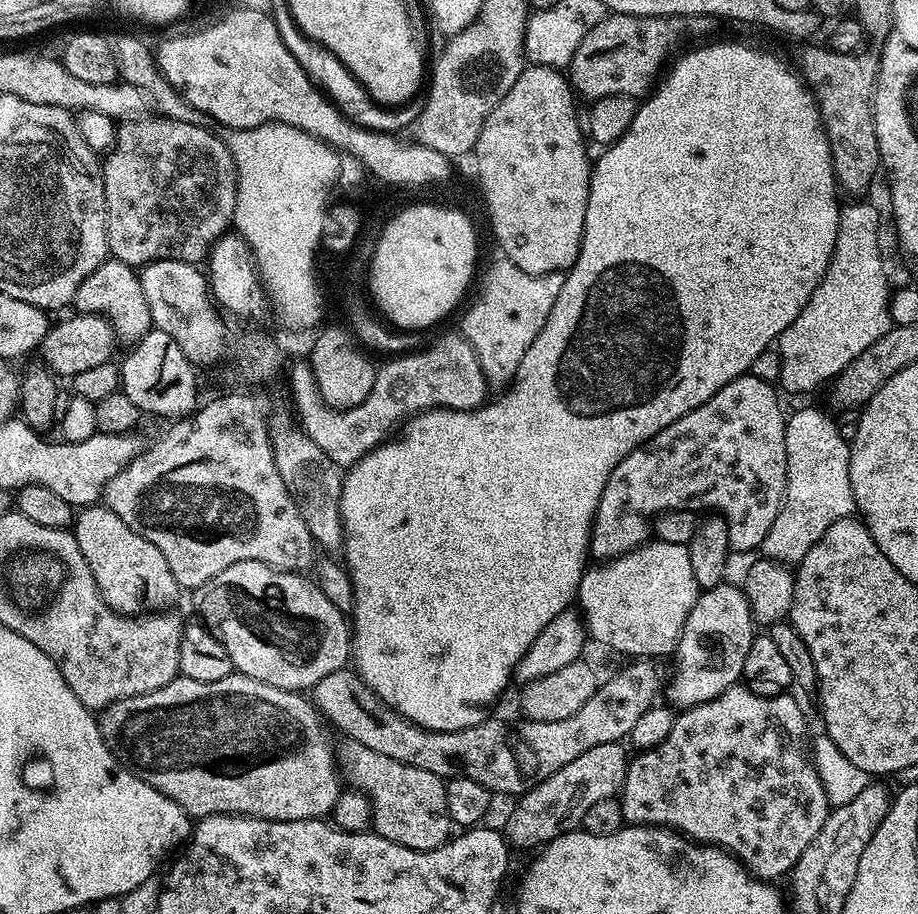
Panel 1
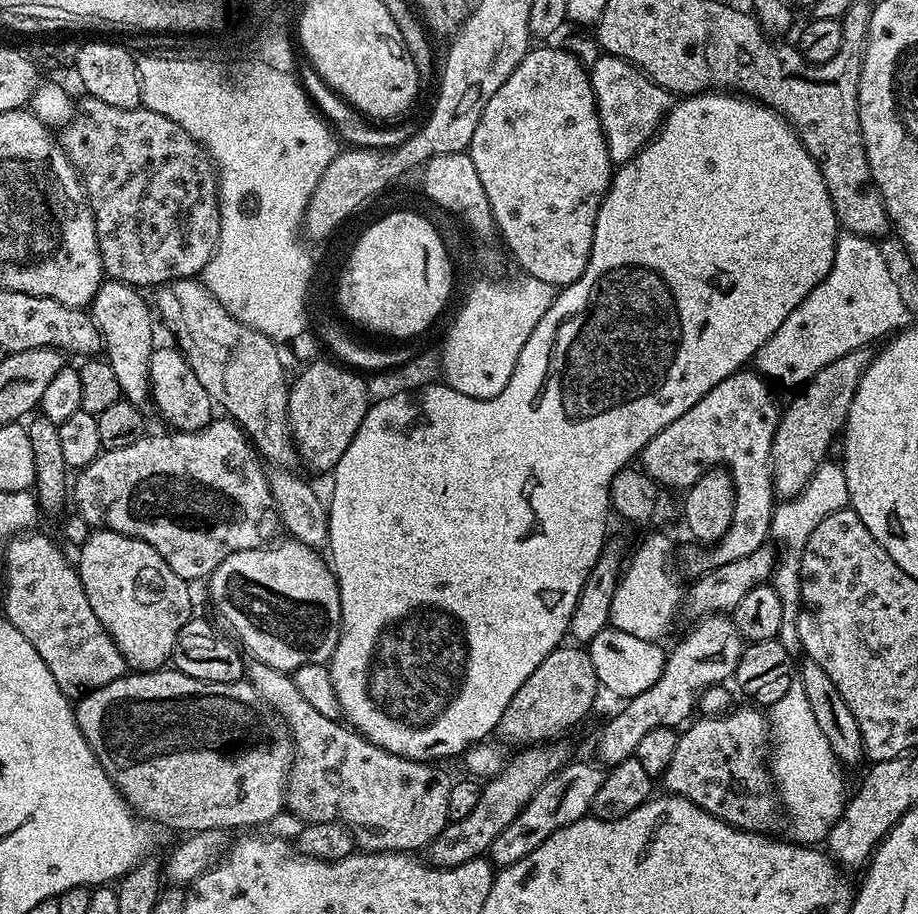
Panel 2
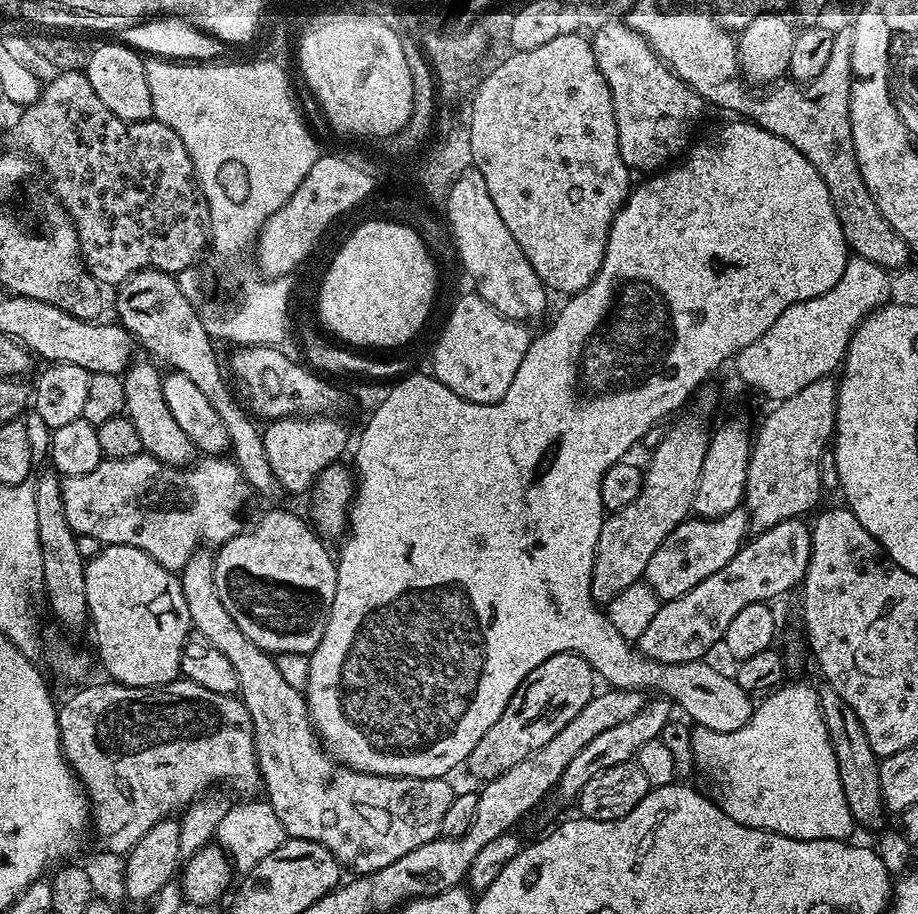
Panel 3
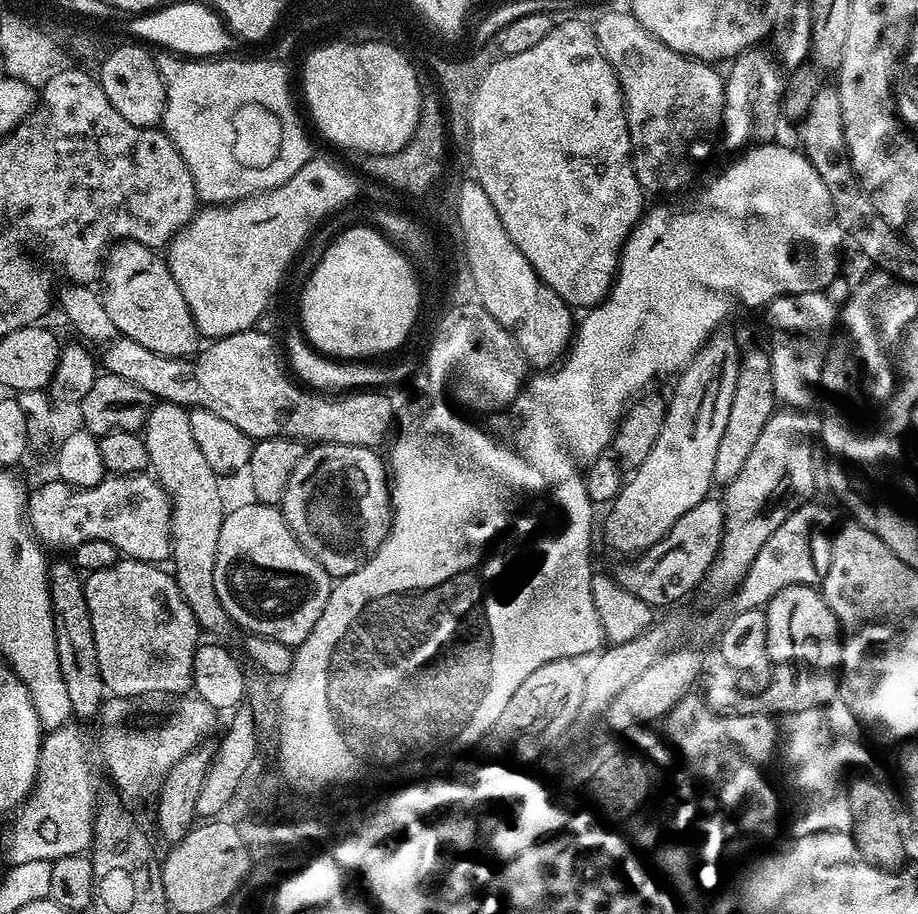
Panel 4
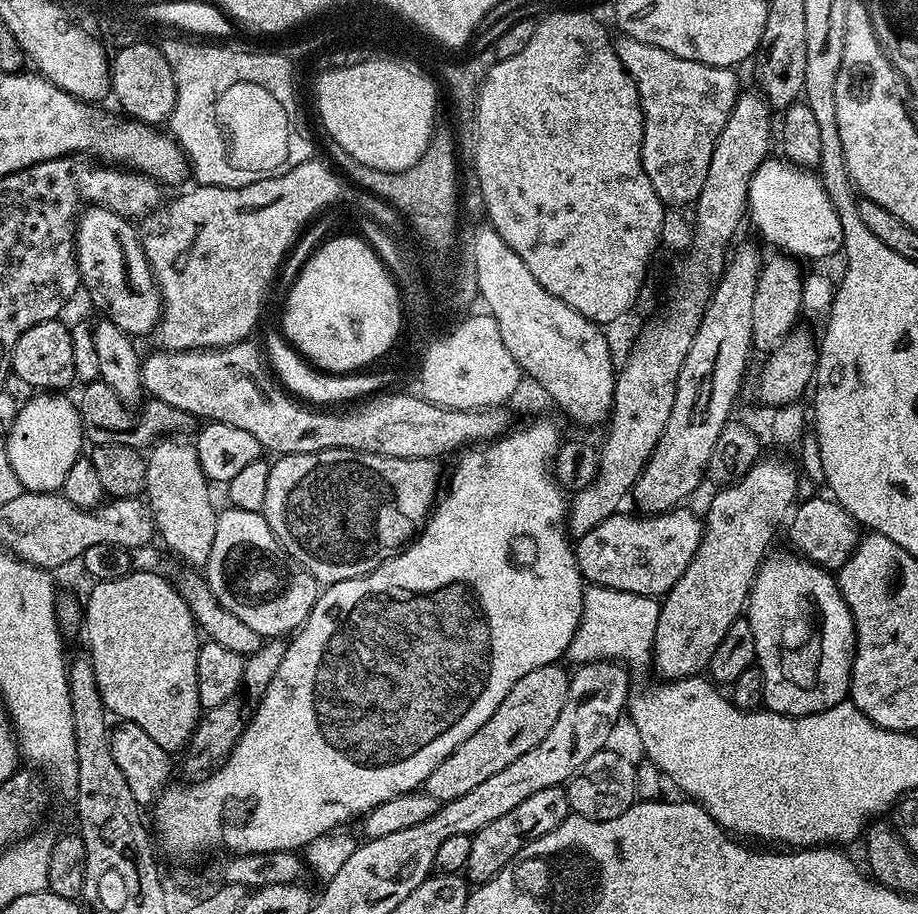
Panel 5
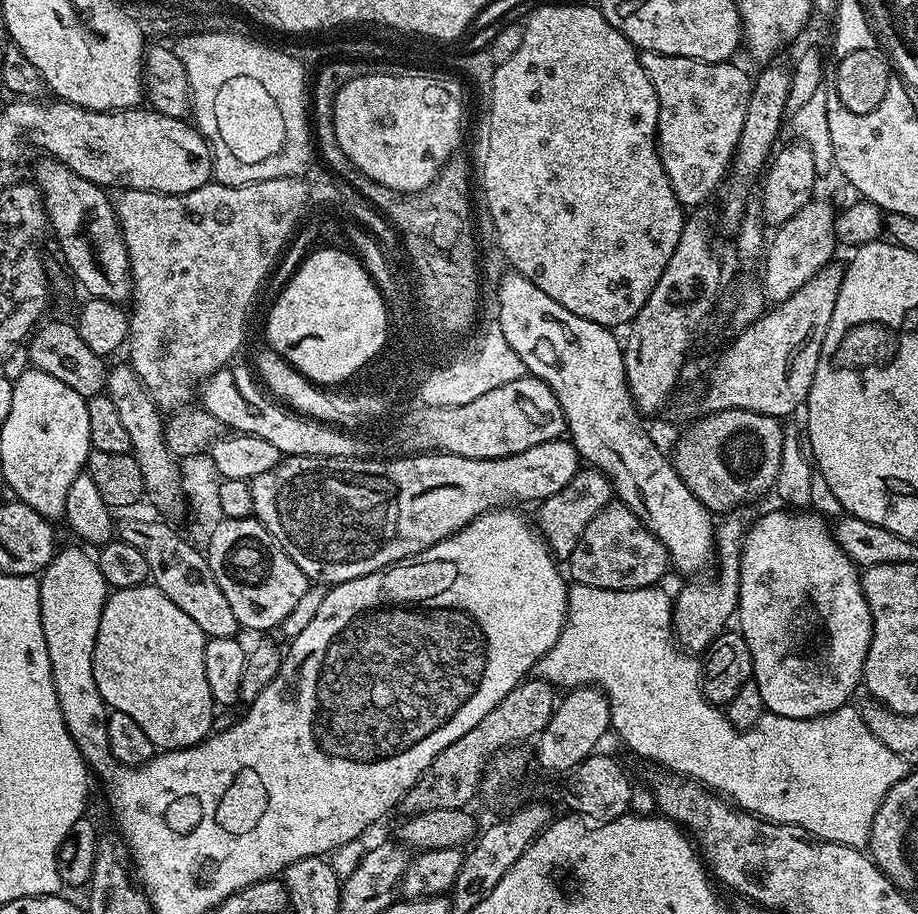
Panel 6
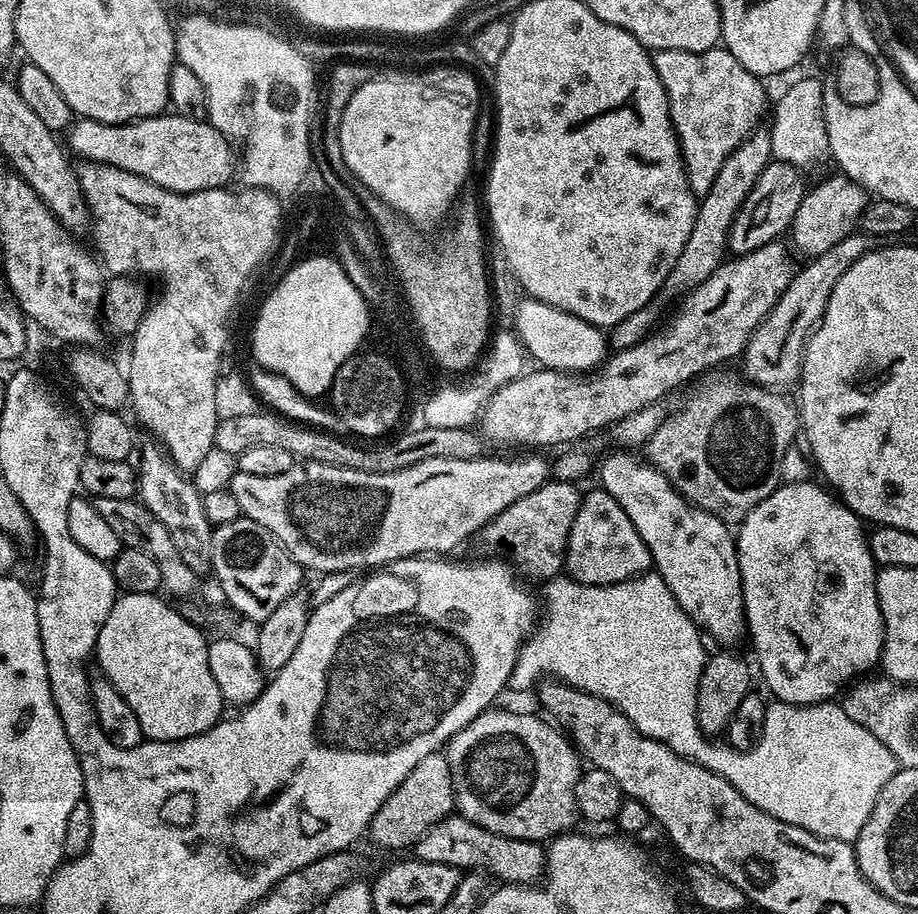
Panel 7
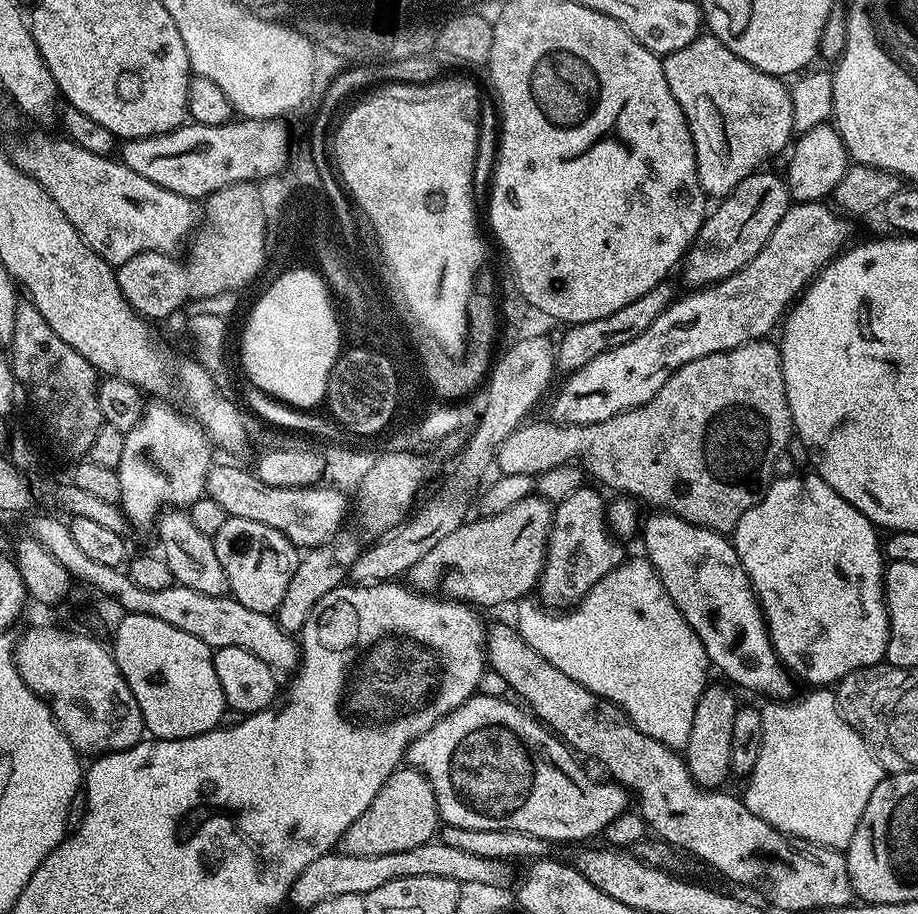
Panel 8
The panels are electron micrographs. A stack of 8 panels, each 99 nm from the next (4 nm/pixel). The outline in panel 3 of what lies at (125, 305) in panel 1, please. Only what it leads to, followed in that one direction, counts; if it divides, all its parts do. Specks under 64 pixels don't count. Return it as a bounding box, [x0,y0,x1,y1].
[122,359,194,465]

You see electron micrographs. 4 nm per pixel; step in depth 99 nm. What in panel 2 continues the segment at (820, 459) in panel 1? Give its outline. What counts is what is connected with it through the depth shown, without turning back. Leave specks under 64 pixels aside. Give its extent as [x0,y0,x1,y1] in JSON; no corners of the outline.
[768,462,849,622]

